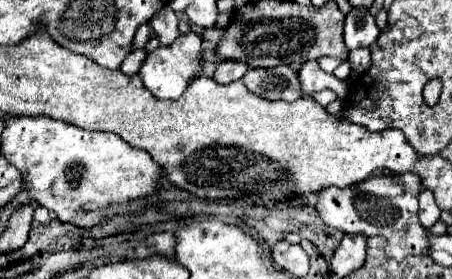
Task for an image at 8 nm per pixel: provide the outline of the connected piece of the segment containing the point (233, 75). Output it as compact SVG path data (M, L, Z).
M222 61L214 73L214 79L218 83L232 83L244 77L244 73L248 71L248 67L244 67L244 63L240 61Z

